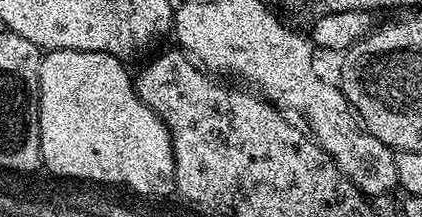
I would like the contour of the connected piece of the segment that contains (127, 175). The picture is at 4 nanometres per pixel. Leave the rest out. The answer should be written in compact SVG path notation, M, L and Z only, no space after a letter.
M53 49L43 54L40 62L40 157L47 159L52 164L52 175L58 171L75 173L82 171L83 177L109 177L115 181L132 182L139 195L153 193L160 197L163 193L172 193L176 187L174 175L174 155L172 154L172 137L168 128L160 120L159 115L151 109L146 102L136 94L133 74L128 74L128 69L123 60L102 51L74 51L73 49Z

